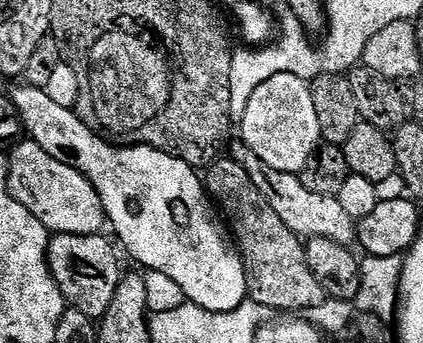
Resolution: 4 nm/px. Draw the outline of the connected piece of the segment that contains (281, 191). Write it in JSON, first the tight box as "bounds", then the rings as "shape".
{"bounds":[229,142,357,246],"shape":[[[236,142],[229,148],[230,159],[235,160],[253,178],[253,186],[261,190],[269,206],[277,210],[277,218],[289,226],[295,235],[300,238],[333,238],[333,242],[351,246],[357,240],[357,224],[345,214],[338,196],[326,196],[309,190],[299,180],[298,175],[293,173],[282,173],[280,170],[271,169],[257,158],[253,150],[246,147],[242,142]]]}

